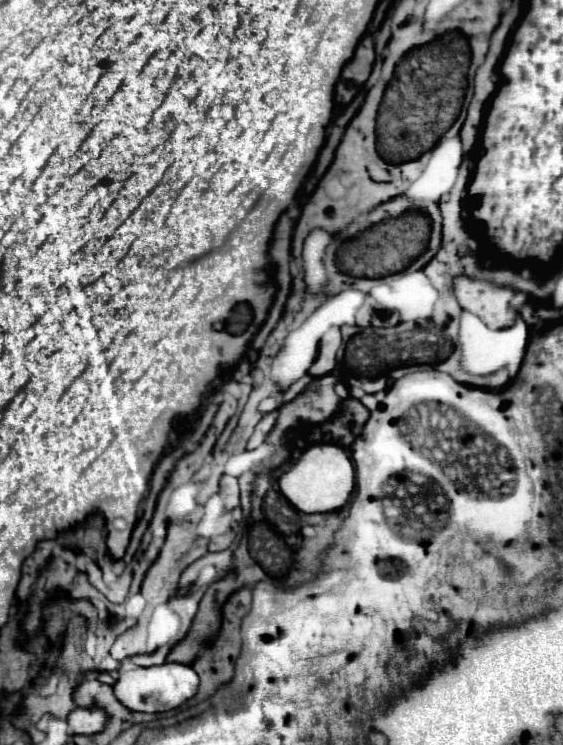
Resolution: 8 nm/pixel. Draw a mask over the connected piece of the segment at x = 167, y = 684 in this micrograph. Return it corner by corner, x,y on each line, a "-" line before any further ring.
160,664
148,668
134,668
120,672
114,684
114,696
126,708
136,712
166,712
178,708
182,702
190,700
198,690
198,674
194,674
192,666
182,664

